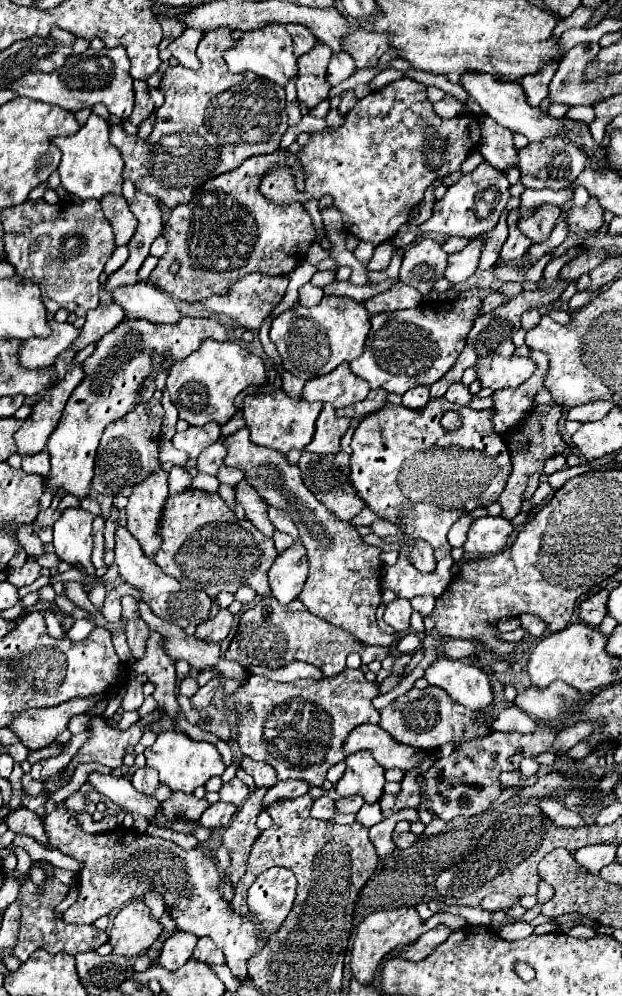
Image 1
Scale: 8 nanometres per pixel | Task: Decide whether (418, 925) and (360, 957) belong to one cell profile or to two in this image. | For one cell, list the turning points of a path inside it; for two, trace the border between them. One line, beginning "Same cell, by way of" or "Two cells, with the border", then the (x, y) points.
Same cell, by way of (406, 925), (369, 947)

